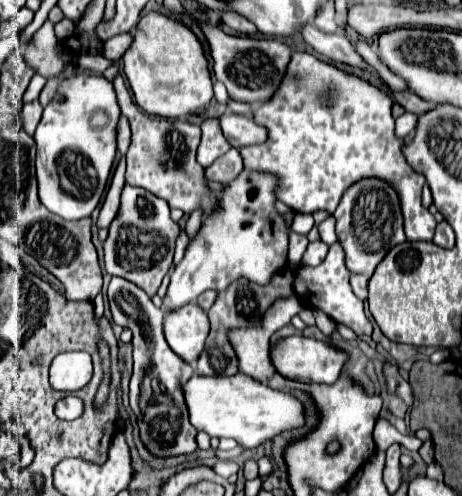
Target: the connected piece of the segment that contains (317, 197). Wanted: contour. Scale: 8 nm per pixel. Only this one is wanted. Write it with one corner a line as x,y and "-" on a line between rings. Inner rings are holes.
293,52
277,92
253,110
253,120
267,128
267,140
263,144
239,148
239,154
245,168
277,176
277,200
283,200
283,204
301,214
313,214
317,210
333,214
343,192
351,184
363,178
385,180
399,196
407,240
431,240
437,222
421,204
421,188
425,184
425,176
421,172
413,172
403,156
405,138
395,136
395,118
391,116
391,106
393,96
389,92
369,84
355,74
339,70
333,64
321,62
307,52

